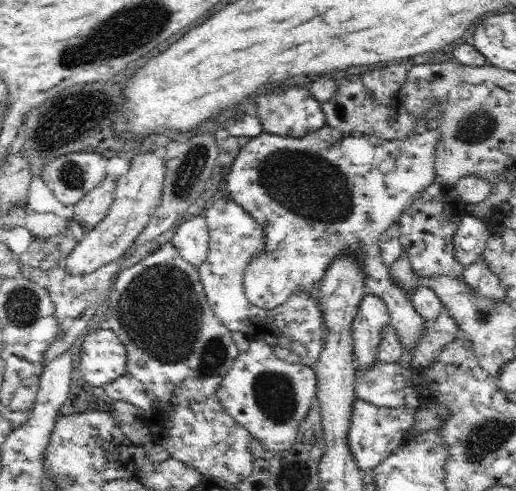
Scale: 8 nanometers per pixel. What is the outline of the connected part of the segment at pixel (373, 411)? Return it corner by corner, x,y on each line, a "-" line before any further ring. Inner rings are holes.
359,398
354,401
347,439
349,450
351,450
351,454
357,460
357,465
363,471
373,470
395,449
405,443
404,439
411,432
410,427
414,423
413,417
415,417
416,410
405,406
396,408
377,407

